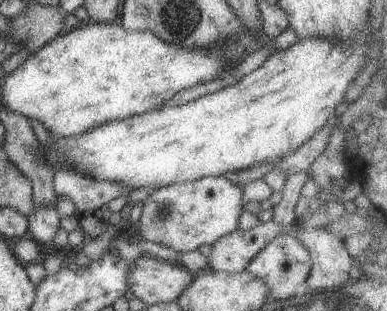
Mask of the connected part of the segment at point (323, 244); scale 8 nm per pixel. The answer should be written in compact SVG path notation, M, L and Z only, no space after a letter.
M295 224L293 233L305 242L309 250L312 267L306 280L310 290L329 291L350 282L353 257L347 252L345 243L326 228L322 232Z

